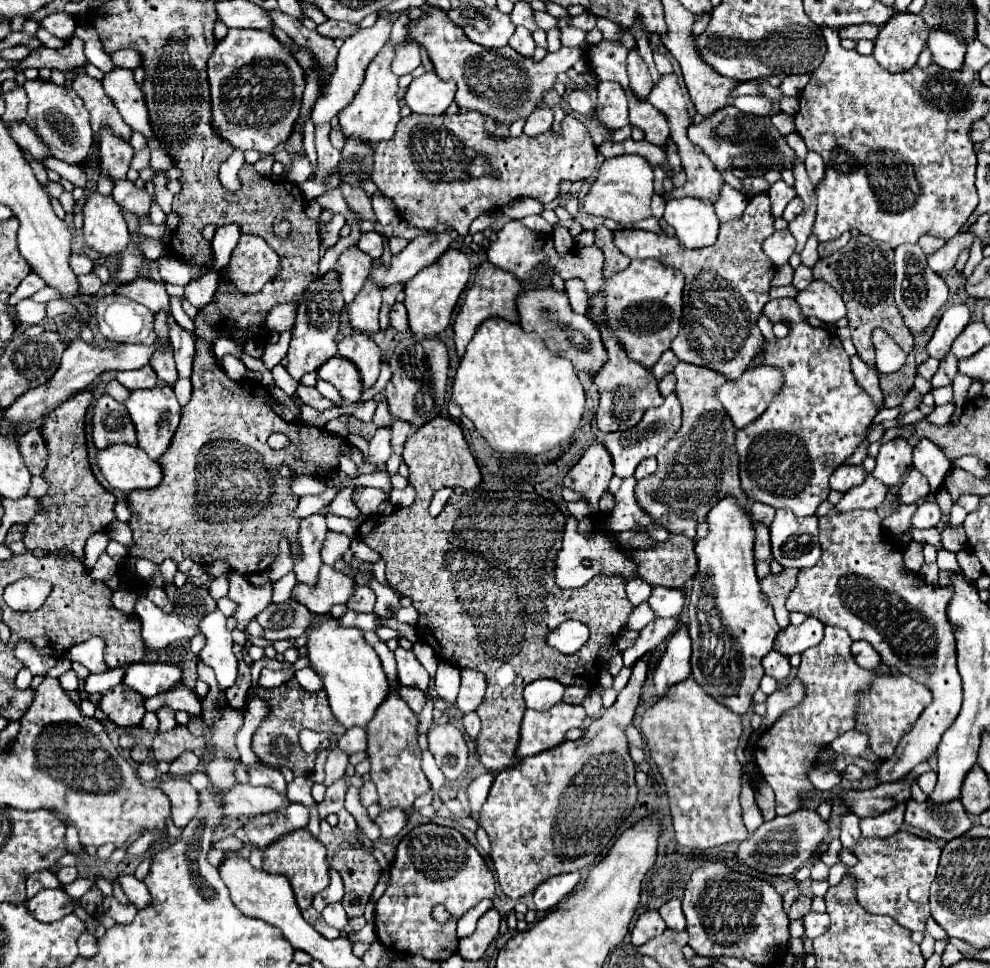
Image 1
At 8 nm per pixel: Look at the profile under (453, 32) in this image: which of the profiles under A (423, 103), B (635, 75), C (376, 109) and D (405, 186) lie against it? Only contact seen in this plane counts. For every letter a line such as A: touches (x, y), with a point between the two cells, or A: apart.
A: touches (447, 79)
B: apart
C: touches (406, 28)
D: touches (475, 110)

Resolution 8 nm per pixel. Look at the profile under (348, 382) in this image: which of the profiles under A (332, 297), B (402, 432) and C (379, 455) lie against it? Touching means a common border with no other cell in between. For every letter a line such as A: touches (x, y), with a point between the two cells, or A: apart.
A: touches (326, 361)
B: apart
C: apart

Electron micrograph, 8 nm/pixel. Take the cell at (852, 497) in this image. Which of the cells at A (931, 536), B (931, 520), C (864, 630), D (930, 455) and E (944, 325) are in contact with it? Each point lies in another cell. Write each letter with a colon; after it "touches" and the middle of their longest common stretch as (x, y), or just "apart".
A: apart
B: apart
C: touches (854, 509)
D: apart
E: apart

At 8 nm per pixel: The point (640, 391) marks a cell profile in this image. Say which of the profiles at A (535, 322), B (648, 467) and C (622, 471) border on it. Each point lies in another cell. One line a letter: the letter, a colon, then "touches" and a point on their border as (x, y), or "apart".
A: touches (604, 347)
B: apart
C: touches (638, 422)

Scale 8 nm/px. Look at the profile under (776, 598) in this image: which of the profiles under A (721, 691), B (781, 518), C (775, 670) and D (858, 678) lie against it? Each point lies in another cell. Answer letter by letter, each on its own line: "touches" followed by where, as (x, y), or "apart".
A: touches (770, 604)
B: touches (791, 567)
C: apart
D: apart

